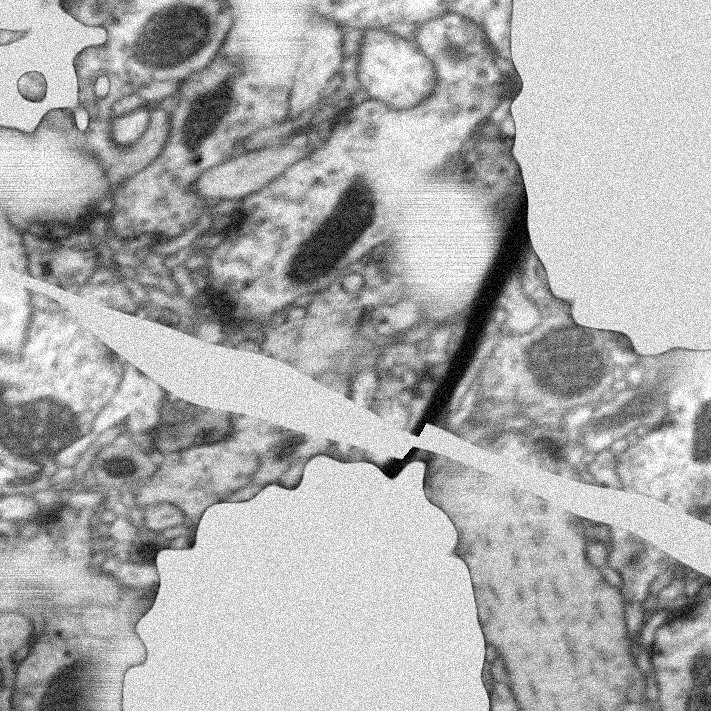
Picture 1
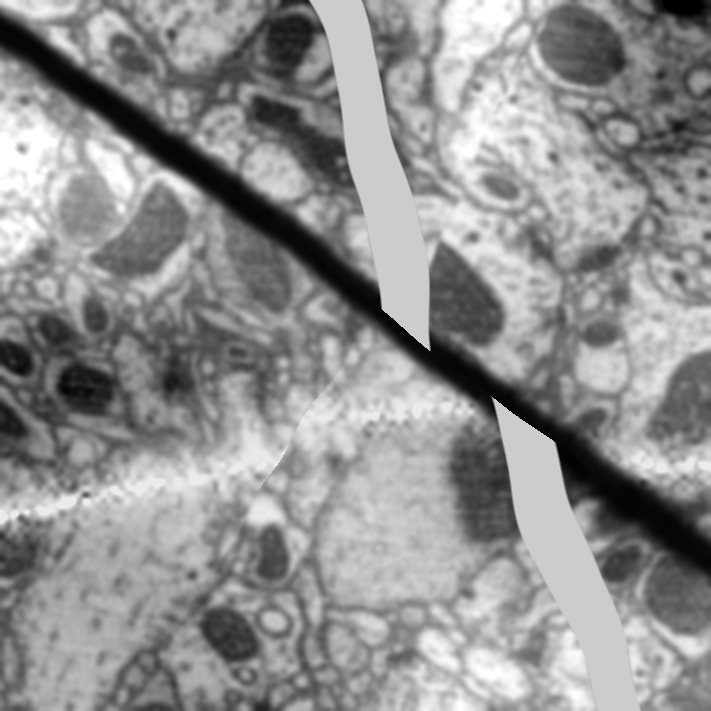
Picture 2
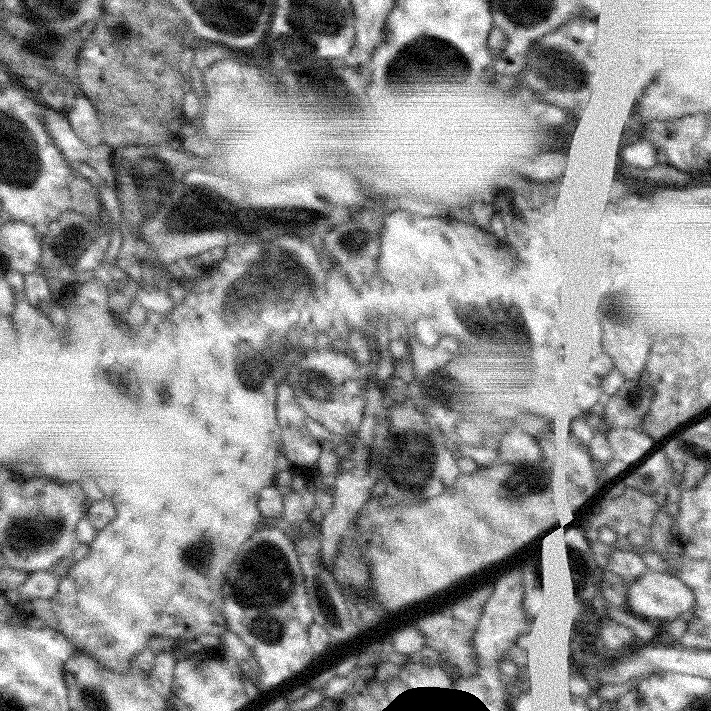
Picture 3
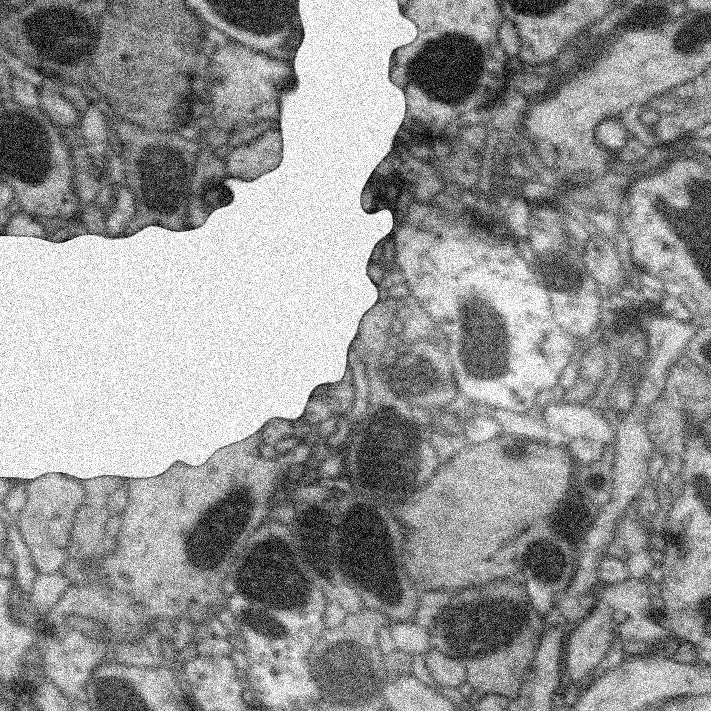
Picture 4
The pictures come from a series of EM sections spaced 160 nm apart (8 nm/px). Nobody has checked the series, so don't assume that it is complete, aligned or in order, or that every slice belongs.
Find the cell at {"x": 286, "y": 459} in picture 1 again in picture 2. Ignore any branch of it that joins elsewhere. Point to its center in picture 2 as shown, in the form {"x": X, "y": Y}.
{"x": 381, "y": 369}

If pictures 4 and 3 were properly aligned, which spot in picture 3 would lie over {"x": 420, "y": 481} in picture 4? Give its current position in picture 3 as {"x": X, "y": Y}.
{"x": 442, "y": 502}

